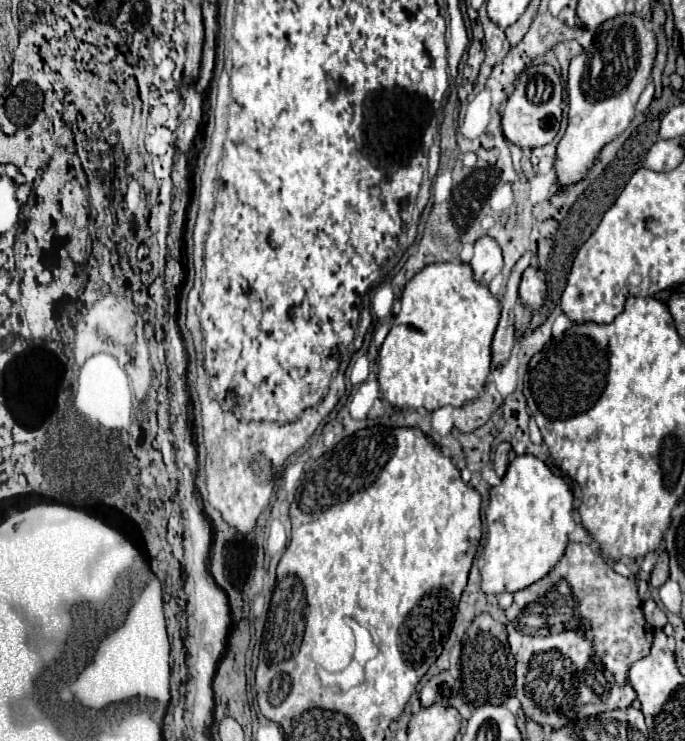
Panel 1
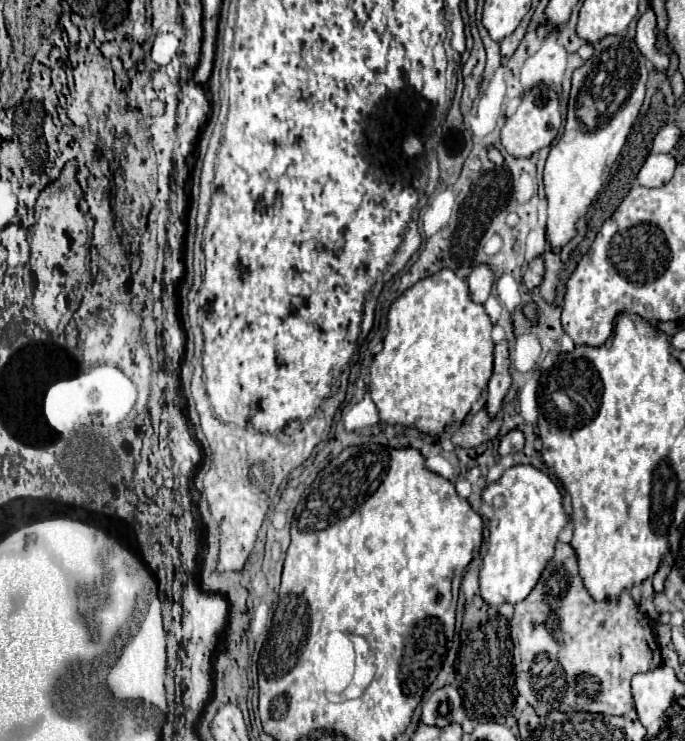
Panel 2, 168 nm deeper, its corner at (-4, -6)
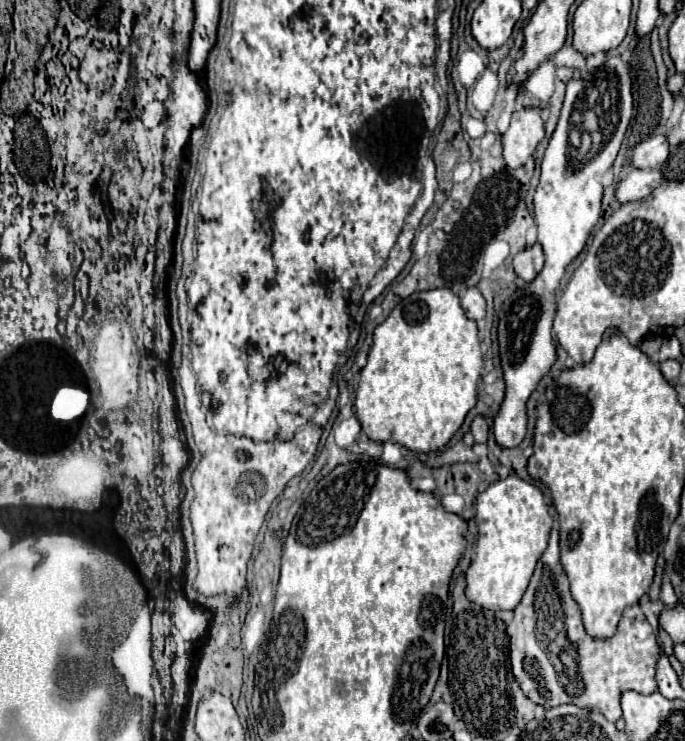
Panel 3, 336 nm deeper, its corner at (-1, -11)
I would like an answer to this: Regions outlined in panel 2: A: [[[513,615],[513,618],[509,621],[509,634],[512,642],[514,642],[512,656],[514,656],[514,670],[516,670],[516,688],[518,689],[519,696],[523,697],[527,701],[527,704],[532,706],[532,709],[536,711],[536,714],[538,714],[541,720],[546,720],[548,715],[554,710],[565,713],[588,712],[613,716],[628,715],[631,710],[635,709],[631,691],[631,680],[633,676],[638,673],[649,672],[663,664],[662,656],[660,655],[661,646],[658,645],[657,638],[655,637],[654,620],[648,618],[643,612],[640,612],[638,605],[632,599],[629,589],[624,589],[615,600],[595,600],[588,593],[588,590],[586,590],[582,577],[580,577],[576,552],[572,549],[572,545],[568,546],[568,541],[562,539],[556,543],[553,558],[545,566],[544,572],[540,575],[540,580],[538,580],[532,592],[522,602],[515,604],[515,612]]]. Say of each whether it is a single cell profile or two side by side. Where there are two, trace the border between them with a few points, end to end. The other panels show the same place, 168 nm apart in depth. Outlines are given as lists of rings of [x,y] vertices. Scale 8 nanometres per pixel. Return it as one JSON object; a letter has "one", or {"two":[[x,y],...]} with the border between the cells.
{"A":"one"}

